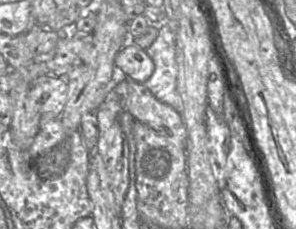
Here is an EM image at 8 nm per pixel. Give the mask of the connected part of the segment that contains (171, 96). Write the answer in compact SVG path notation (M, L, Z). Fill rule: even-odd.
M164 24L157 38L146 50L154 63L154 71L144 86L161 102L182 114L183 104L177 92L175 37L172 24Z

